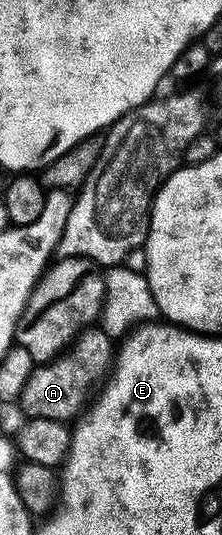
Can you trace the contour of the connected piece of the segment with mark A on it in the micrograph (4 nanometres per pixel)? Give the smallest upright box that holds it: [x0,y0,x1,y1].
[21,326,116,421]

